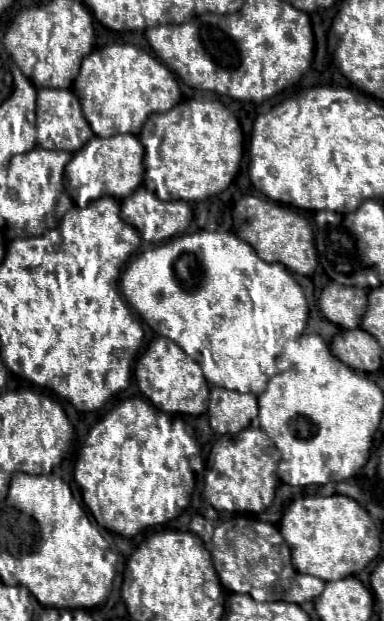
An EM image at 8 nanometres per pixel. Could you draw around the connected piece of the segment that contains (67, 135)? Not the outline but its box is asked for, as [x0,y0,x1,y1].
[37,89,93,153]

